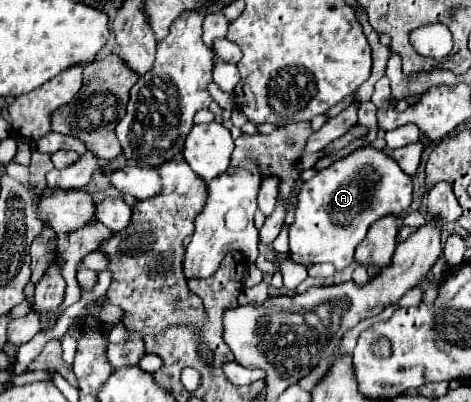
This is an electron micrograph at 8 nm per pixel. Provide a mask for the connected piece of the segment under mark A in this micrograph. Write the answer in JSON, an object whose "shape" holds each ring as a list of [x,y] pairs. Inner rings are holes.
{"shape":[[[359,148],[343,160],[335,160],[301,188],[295,222],[289,226],[289,258],[303,266],[331,262],[337,270],[347,268],[367,228],[391,212],[401,214],[407,210],[411,194],[411,178],[383,150]]]}

